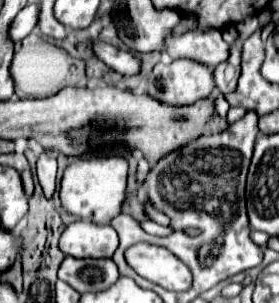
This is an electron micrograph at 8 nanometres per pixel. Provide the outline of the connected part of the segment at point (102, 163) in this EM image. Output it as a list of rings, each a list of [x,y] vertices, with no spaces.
[[[120,157],[78,159],[64,171],[60,183],[60,203],[68,209],[68,213],[78,215],[82,221],[110,223],[120,213],[120,205],[126,197],[126,177],[128,163]]]

